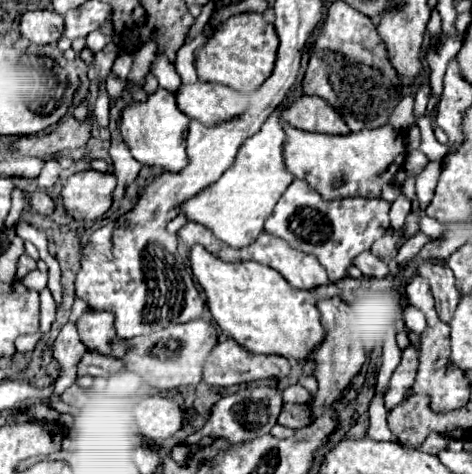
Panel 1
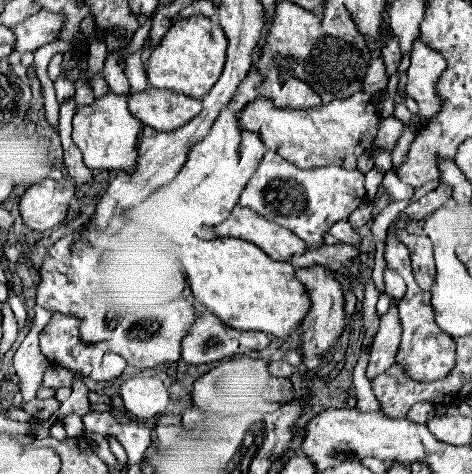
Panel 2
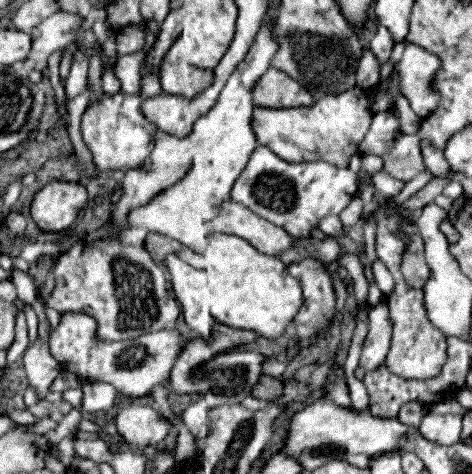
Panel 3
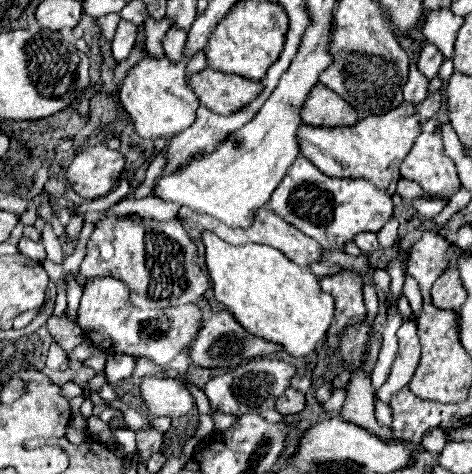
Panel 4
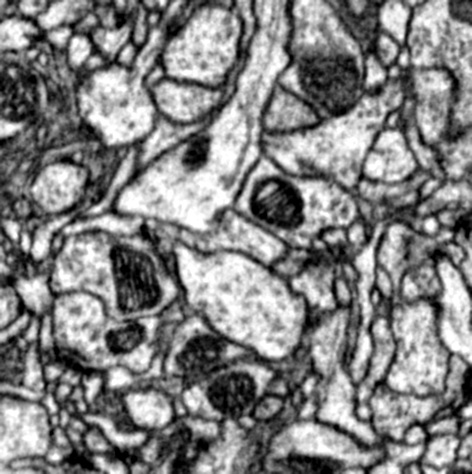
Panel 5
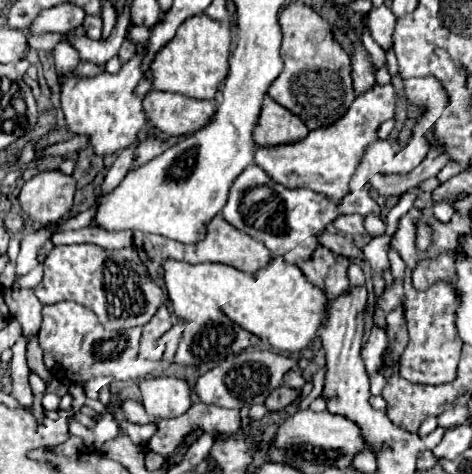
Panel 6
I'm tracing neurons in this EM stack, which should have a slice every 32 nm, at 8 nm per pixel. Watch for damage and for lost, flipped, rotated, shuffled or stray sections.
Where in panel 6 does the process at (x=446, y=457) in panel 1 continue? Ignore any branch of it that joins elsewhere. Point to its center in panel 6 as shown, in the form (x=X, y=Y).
(x=456, y=440)

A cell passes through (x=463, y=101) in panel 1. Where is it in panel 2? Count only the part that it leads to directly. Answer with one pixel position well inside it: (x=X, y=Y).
(x=426, y=67)

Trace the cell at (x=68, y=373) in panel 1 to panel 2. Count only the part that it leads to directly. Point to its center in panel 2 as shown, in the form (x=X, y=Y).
(x=29, y=362)

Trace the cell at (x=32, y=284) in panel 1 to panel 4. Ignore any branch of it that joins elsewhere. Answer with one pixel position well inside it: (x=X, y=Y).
(x=34, y=250)

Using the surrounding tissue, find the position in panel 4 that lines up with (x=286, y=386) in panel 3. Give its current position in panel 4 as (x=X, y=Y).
(x=309, y=400)

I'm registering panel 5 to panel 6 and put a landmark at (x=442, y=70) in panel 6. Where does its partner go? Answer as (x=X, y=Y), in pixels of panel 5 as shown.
(x=455, y=59)

